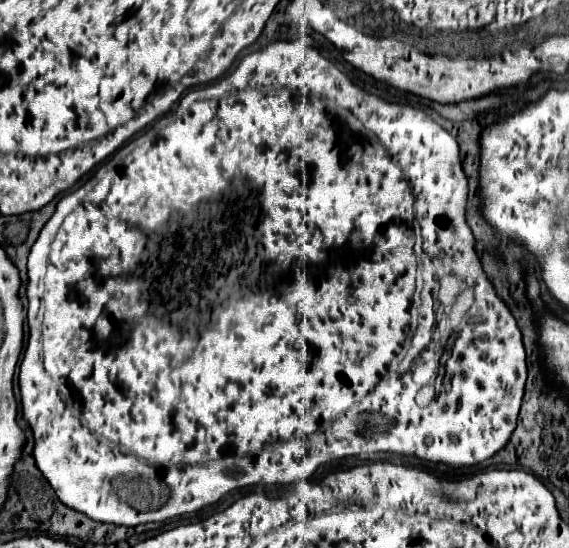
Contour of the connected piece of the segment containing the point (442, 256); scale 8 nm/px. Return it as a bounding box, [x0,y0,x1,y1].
[18,40,526,526]

